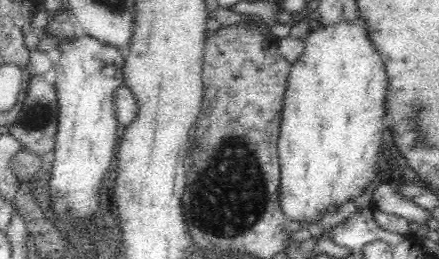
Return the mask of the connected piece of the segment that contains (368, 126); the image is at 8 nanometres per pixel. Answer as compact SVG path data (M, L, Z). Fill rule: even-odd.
M340 20L336 25L324 28L317 25L316 31L311 31L304 37L304 51L298 57L296 63L291 64L289 77L284 94L284 103L282 109L281 123L278 131L277 152L280 170L280 185L278 185L278 202L280 210L286 216L286 220L305 222L307 227L322 220L323 217L343 206L349 201L354 201L362 195L376 179L378 173L378 159L380 155L380 145L384 141L384 131L387 123L385 121L385 102L387 89L387 75L385 72L384 62L380 61L378 51L374 49L374 44L368 38L366 28L358 20L352 23Z

